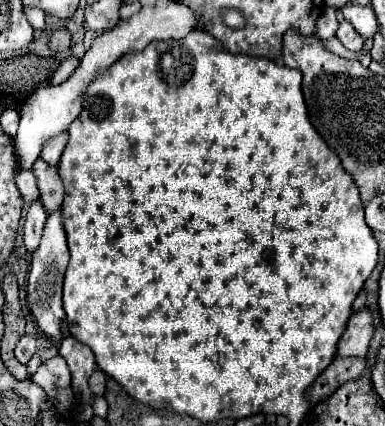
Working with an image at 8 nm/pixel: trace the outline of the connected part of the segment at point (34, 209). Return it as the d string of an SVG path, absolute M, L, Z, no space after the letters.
M36 199L30 203L26 211L26 221L24 221L24 243L28 251L34 251L38 247L44 223L46 223L46 211L44 211L42 201Z

